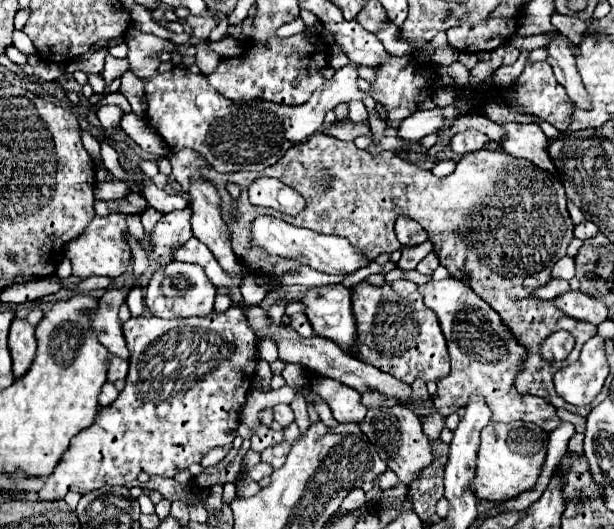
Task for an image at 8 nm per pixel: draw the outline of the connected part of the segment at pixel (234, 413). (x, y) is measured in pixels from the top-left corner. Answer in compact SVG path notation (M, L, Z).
M231 306L227 312L223 314L215 314L213 316L207 316L207 318L181 318L181 320L165 320L165 318L157 318L157 316L139 316L139 318L129 318L125 324L123 324L123 334L125 334L125 340L127 340L127 348L131 352L131 358L129 358L129 374L127 374L127 384L123 388L123 392L119 394L119 398L109 404L109 408L101 408L97 418L95 418L95 424L81 430L73 440L71 440L71 446L69 450L63 454L63 458L59 460L55 472L47 478L45 486L37 492L37 500L61 500L65 498L65 494L69 490L73 492L81 492L81 494L87 494L91 490L97 490L105 484L129 484L133 482L141 472L147 472L149 476L153 474L159 474L159 476L167 476L167 478L173 478L177 472L189 468L193 462L201 462L201 456L205 456L211 448L217 448L217 446L225 446L225 444L231 444L233 438L235 438L235 432L237 426L239 426L239 420L241 420L241 408L245 404L245 398L247 398L247 390L251 386L251 380L255 378L255 364L257 364L257 356L253 354L253 330L249 326L249 322L245 320L245 312L237 306Z

